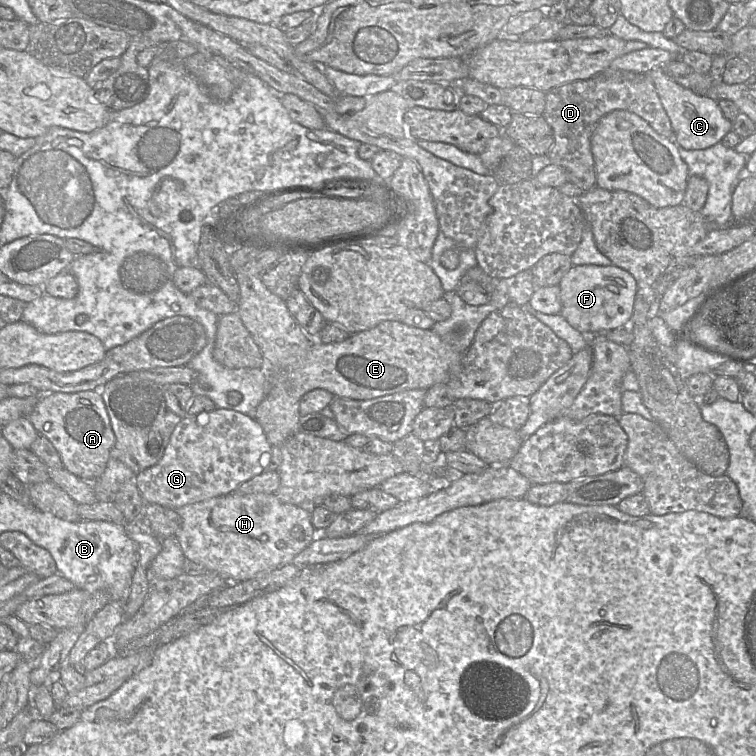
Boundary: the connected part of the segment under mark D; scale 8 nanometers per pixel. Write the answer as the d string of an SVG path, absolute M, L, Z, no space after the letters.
M641 74L635 79L613 79L598 75L555 87L546 93L542 116L553 131L553 145L546 155L551 164L564 169L567 182L580 188L583 193L596 186L591 136L599 120L615 110L636 114L660 136L673 138L671 122L648 74Z

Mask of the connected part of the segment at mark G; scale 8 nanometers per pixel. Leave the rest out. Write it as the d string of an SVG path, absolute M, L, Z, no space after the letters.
M215 408L210 412L181 418L171 434L162 459L154 466L138 473L134 481L145 502L176 510L188 504L235 491L242 483L267 469L268 460L271 460L271 451L272 445L255 418L232 409Z

